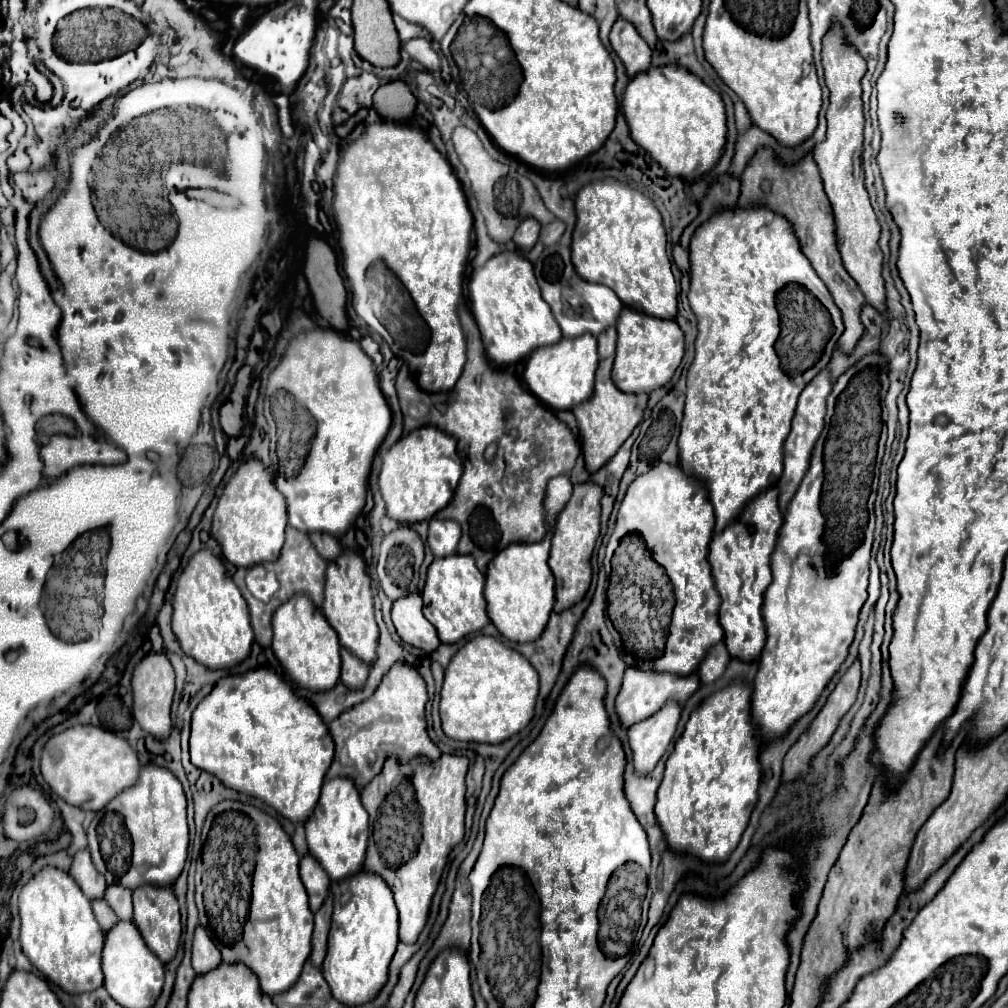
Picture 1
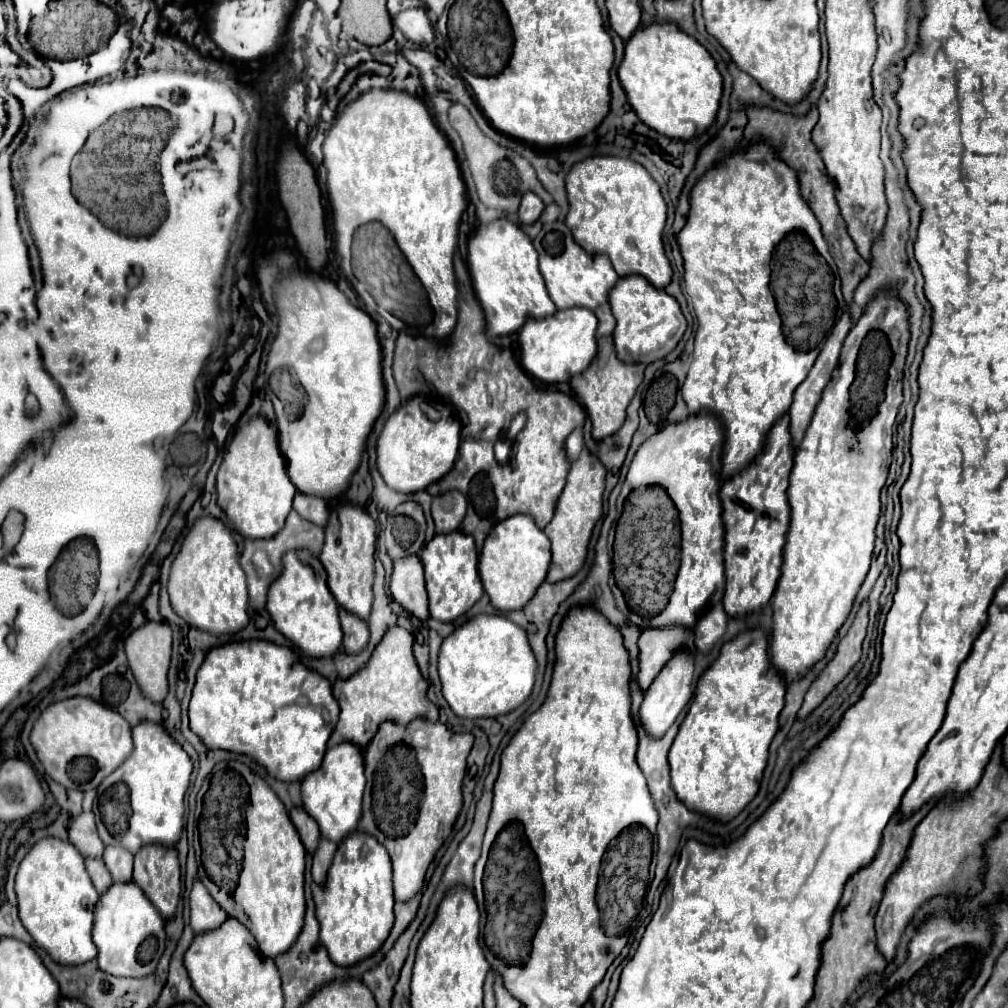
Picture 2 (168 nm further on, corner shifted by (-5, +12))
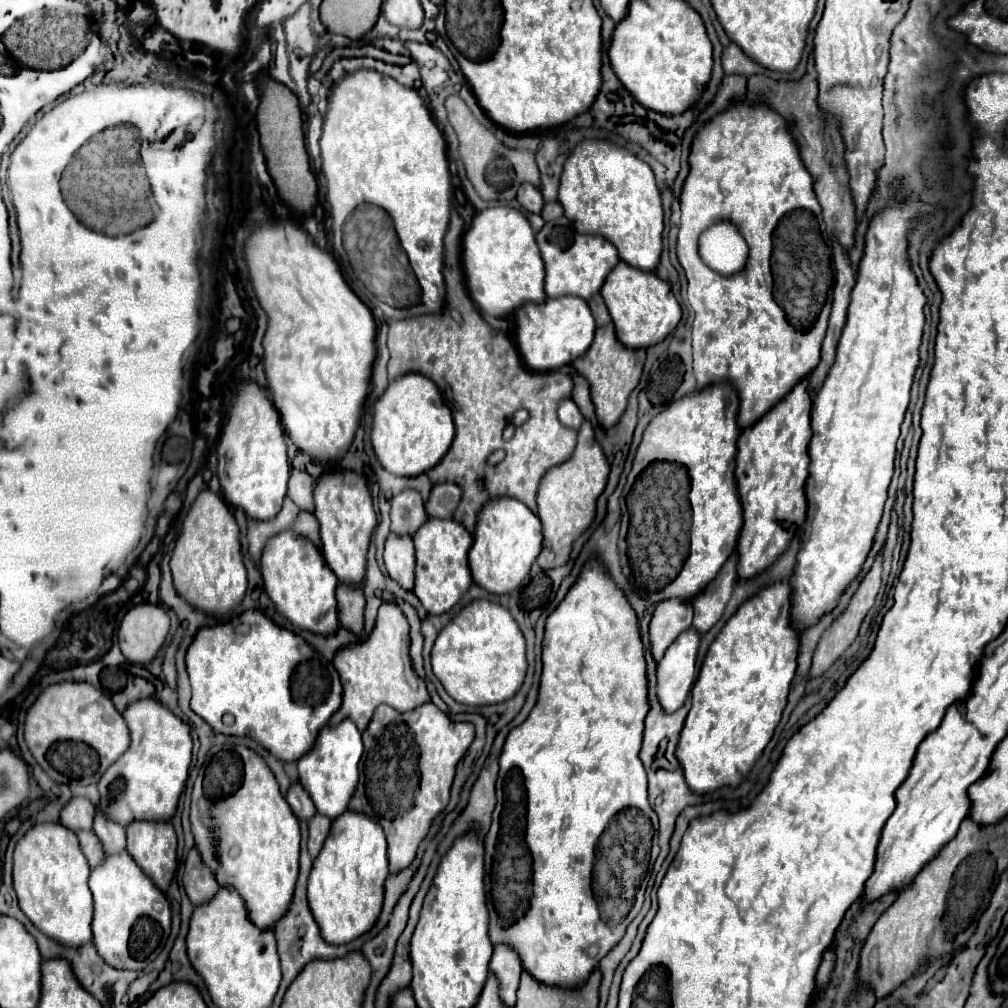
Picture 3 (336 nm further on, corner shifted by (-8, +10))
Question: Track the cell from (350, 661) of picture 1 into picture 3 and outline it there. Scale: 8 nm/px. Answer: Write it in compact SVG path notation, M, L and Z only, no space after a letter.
M337 586L337 602L339 602L339 622L351 632L359 634L363 630L363 608L365 598L361 590L353 590L353 586Z

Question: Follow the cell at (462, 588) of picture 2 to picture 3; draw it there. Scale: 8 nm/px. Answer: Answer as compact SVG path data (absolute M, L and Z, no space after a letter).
M427 518L425 526L413 536L415 542L415 586L413 594L421 600L429 614L449 612L467 592L473 578L467 564L467 552L473 542L473 536L455 520Z

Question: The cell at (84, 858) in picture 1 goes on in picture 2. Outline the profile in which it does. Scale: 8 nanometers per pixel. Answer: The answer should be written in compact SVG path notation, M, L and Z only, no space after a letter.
M82 812L68 828L70 842L76 846L76 850L84 858L102 858L104 844L96 832L94 824L94 814L92 812Z

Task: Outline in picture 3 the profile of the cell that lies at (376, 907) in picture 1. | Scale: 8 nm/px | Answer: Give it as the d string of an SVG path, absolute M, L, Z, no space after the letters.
M345 810L337 822L331 822L307 882L309 908L327 942L345 944L373 928L383 906L383 884L387 874L389 860L385 832L367 814Z

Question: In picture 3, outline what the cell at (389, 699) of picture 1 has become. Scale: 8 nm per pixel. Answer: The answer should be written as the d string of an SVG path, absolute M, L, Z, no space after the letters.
M383 600L371 634L359 644L347 644L337 650L333 664L341 676L343 700L329 722L339 724L341 718L353 718L357 728L363 732L379 704L389 704L399 712L407 712L431 700L425 682L413 670L409 658L409 624L395 602Z

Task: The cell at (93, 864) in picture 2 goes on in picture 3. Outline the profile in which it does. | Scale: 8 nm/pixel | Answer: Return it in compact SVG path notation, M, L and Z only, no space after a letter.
M81 830L81 834L77 834L77 838L79 838L81 850L83 850L85 858L89 860L89 864L97 866L105 858L105 852L103 852L103 846L101 846L99 838L95 836L95 832L93 830Z

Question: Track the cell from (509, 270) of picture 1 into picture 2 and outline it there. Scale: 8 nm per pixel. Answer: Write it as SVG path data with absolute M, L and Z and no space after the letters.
M494 220L470 238L468 268L476 298L486 314L488 332L492 336L510 336L520 332L520 328L530 318L538 320L554 316L556 306L550 300L544 278L538 270L538 254L532 246L532 240L510 220Z

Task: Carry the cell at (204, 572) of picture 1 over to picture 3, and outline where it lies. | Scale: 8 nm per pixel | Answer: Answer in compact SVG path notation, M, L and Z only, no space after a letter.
M201 490L185 516L183 532L175 542L171 572L177 592L195 608L215 616L233 610L245 596L247 570L241 556L239 526L225 500L211 490Z

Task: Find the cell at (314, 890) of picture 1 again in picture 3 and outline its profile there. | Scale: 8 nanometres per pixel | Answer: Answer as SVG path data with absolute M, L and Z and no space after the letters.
M291 782L289 792L287 792L285 798L287 798L293 814L303 818L303 820L309 820L313 816L313 812L317 812L313 800L309 798L309 794L305 794L305 788L299 782Z

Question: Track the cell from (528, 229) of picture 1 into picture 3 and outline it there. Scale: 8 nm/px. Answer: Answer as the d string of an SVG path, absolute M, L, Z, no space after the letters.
M521 184L521 190L517 192L517 200L525 210L529 210L533 214L539 214L543 208L541 192L539 192L539 188L535 188L531 184Z

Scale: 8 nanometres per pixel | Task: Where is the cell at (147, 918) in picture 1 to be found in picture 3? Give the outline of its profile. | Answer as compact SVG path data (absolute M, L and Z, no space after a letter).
M133 822L127 826L127 852L151 876L159 890L167 890L177 866L177 836L161 822Z

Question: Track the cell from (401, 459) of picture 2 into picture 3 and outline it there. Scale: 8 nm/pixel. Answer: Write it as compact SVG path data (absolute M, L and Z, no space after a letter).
M407 372L389 382L373 406L371 442L385 470L397 476L417 476L433 468L449 450L455 436L451 410L445 406L433 380L419 372Z

